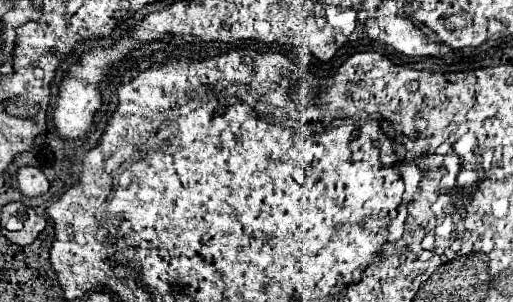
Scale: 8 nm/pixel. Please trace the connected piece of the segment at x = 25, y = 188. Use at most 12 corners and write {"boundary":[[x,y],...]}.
{"boundary":[[20,168],[18,188],[36,198],[50,188],[38,168]]}

